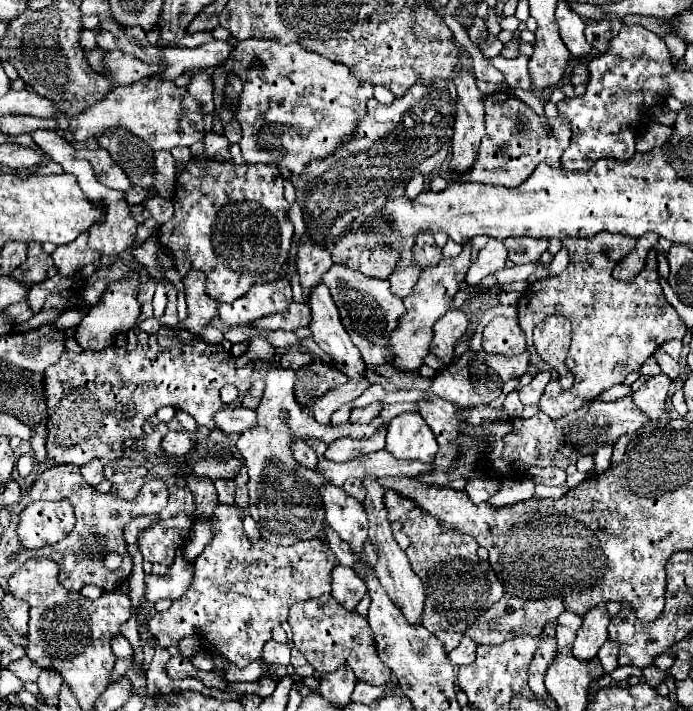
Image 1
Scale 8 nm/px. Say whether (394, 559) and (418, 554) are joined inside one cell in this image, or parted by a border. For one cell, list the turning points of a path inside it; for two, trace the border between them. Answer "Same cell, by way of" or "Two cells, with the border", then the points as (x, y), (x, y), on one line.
Two cells, with the border (404, 551), (412, 571), (420, 577), (425, 587), (425, 601), (421, 624)

